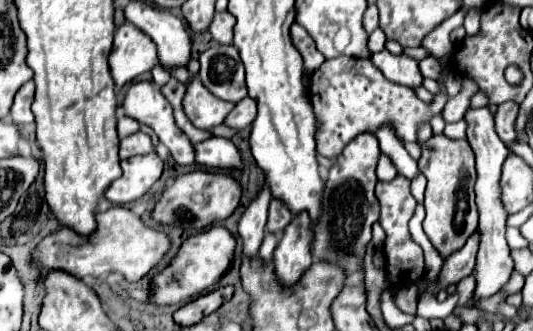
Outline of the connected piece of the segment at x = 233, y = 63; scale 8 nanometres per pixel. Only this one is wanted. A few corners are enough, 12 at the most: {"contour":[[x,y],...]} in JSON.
{"contour":[[233,46],[199,56],[199,80],[221,100],[247,96],[245,70]]}

